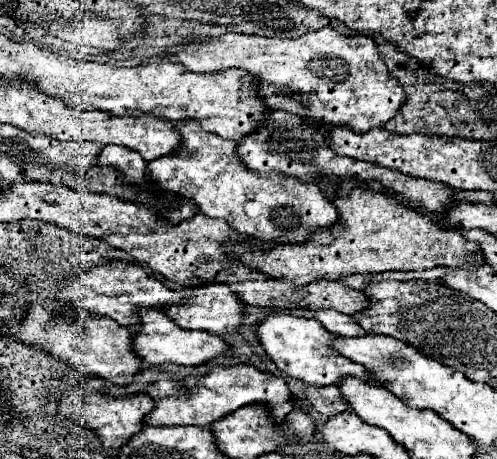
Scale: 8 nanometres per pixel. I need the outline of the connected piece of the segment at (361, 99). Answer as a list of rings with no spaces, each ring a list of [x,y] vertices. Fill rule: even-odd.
[[[322,28],[294,40],[230,32],[208,42],[174,46],[172,54],[192,72],[204,74],[228,68],[256,72],[256,76],[264,80],[260,88],[264,88],[264,100],[268,100],[272,108],[296,114],[304,120],[346,124],[358,134],[384,126],[406,102],[406,92],[400,82],[390,76],[376,42],[366,36],[342,36],[334,28]]]

